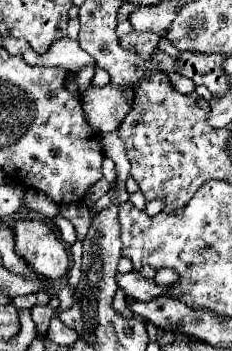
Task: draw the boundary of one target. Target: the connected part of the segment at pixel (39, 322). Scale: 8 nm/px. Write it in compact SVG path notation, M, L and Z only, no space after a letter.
M37 305L37 307L31 309L31 317L33 317L35 325L37 325L37 331L39 331L39 333L47 333L49 321L51 321L51 317L53 317L53 309L49 309L49 305L45 305L45 307Z

